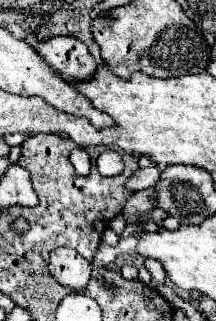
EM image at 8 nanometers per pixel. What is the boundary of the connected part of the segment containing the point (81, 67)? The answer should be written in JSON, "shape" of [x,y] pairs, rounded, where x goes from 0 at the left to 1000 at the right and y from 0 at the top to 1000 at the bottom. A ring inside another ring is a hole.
{"shape":[[[264,112],[208,131],[162,125],[153,143],[301,249],[329,255],[421,249],[458,206],[403,143],[338,112]]]}

